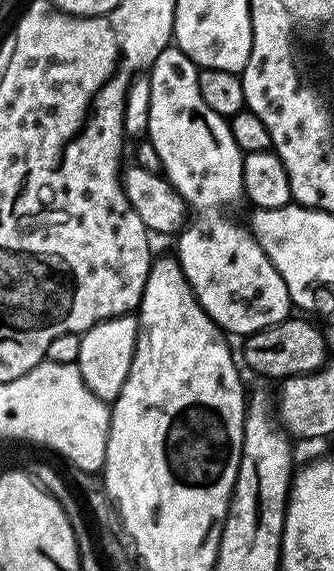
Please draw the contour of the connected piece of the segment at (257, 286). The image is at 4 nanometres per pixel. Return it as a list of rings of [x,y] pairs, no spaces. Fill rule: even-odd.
[[[169,47],[161,51],[161,55],[157,55],[157,59],[149,66],[149,123],[145,137],[156,148],[162,165],[161,172],[167,182],[177,190],[186,205],[194,210],[187,224],[177,234],[177,260],[189,287],[199,300],[199,306],[215,320],[224,334],[246,335],[287,320],[293,306],[285,287],[285,279],[281,279],[277,267],[273,267],[269,255],[265,255],[261,243],[257,243],[250,228],[244,222],[242,225],[219,210],[244,200],[244,151],[233,137],[230,120],[217,115],[217,111],[213,111],[213,107],[209,107],[205,99],[201,99],[200,72],[199,66],[194,65],[178,47]]]

